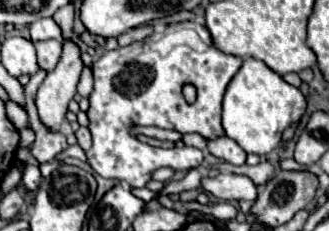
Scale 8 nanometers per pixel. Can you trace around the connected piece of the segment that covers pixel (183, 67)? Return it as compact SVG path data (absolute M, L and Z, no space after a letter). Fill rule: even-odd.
M139 43L107 51L93 63L95 89L89 95L89 129L93 135L93 147L87 151L89 165L107 179L119 179L129 183L131 189L145 187L151 173L159 167L175 167L175 149L157 149L147 143L139 143L129 135L133 125L153 125L173 129L181 135L201 133L205 139L223 137L221 127L221 101L223 93L239 71L243 59L225 55L211 43L205 51L195 51L187 45L173 47L167 55L151 51L147 43L143 49ZM193 85L197 89L197 101L187 105L183 99L183 87Z

